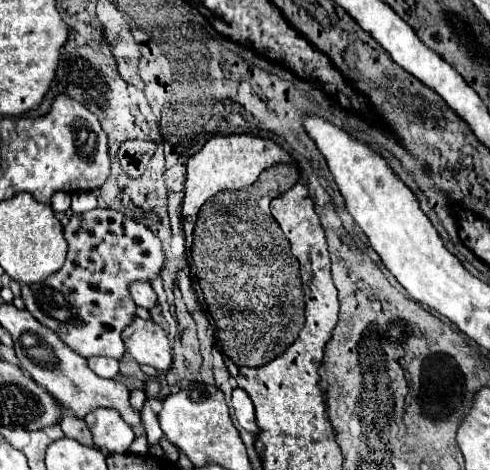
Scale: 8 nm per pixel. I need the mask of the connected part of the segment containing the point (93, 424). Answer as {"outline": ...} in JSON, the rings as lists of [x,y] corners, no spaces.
{"outline":[[[95,409],[85,417],[89,431],[93,433],[93,443],[109,453],[127,453],[135,439],[133,429],[123,421],[117,411]]]}

